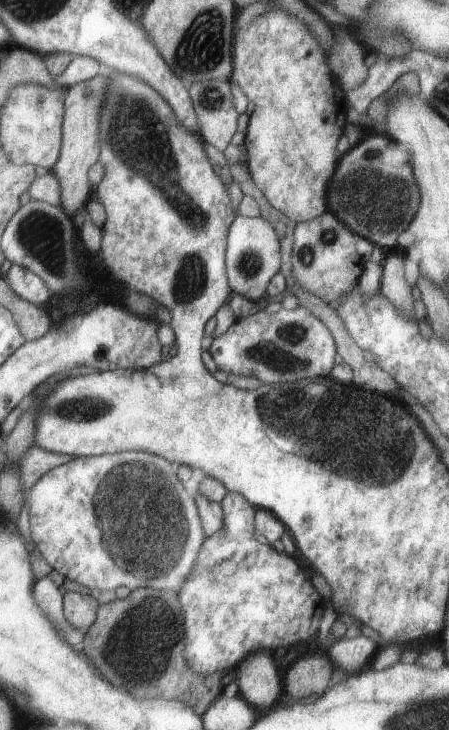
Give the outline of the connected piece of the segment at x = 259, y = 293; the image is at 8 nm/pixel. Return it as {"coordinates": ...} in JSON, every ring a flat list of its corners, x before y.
{"coordinates":[[236,215,230,225,225,254,226,270,233,293,259,302,267,292,267,284,282,268,282,248,274,226,264,217]]}

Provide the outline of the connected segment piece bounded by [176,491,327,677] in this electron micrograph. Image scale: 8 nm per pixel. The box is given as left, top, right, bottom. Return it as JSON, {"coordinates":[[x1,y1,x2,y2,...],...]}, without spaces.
{"coordinates":[[238,492,226,493,226,496,220,503,222,506,222,530,220,532,214,532,206,536,204,544,198,556,188,578,182,582,182,588,176,592,178,595,178,602,180,602,180,608,184,610,184,620,186,620,186,664,190,666,192,672,196,672,200,676,212,676,216,672,223,672,228,674,228,670,234,670,238,668,239,664,248,656,248,654,254,654,254,652,260,652,260,650,268,650,268,652,274,652,277,648,286,646,286,648,293,648,300,642,311,638,315,641,318,635,318,628,320,628,320,622,322,622,322,615,326,608,326,601,318,593,318,590,312,585,312,582,308,580,308,576,304,574,304,570,298,566,298,562,286,553,275,551,274,547,270,544,262,544,254,537,255,530,255,512,257,508,252,506,246,498,242,498,242,494]]}

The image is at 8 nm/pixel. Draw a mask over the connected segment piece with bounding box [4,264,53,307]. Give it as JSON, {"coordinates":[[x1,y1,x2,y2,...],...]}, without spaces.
{"coordinates":[[12,264,4,276,10,288,20,297,36,306,43,307,53,292,37,274,20,265]]}

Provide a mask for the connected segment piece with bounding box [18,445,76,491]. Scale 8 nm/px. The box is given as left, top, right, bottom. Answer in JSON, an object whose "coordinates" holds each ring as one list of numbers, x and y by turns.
{"coordinates":[[36,445,32,446,29,452,18,460,18,478,22,482,22,488,30,490,43,474,75,458,72,454,58,454]]}

